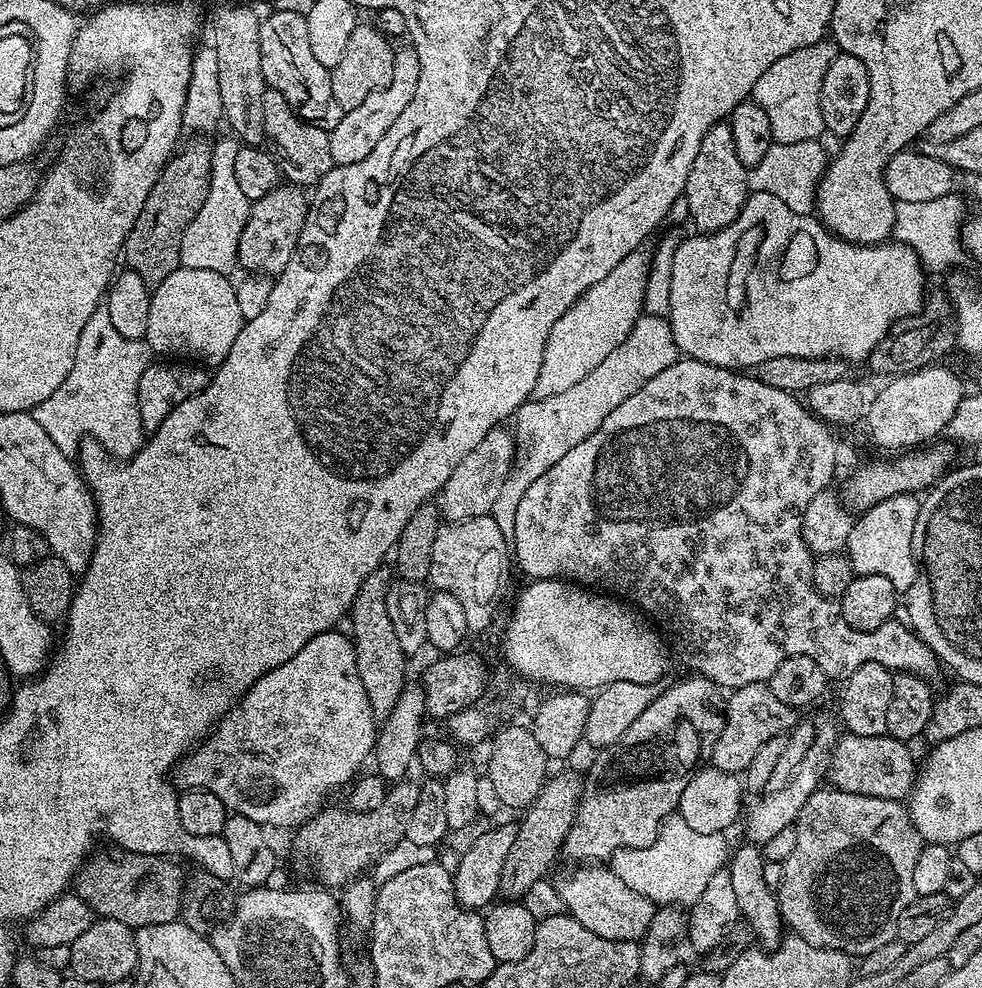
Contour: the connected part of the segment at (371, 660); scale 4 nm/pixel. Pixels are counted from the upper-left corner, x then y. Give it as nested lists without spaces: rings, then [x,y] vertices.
[[[382,566],[374,570],[362,582],[350,613],[352,622],[350,636],[352,645],[356,647],[358,676],[362,678],[362,686],[366,686],[366,696],[370,698],[370,710],[374,710],[377,721],[380,722],[387,718],[394,710],[394,706],[398,706],[399,695],[402,694],[408,680],[406,678],[409,661],[398,642],[394,625],[390,622],[390,613],[386,610],[388,585],[393,579],[394,572],[391,567]]]

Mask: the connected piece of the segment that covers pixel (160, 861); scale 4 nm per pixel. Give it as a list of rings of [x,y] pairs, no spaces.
[[[112,850],[116,852],[100,852],[89,855],[88,859],[84,861],[84,864],[80,867],[79,872],[76,874],[74,881],[74,895],[78,898],[82,898],[82,902],[86,902],[92,907],[93,913],[97,917],[113,920],[114,922],[122,922],[127,928],[133,930],[141,928],[142,926],[154,926],[155,924],[165,924],[166,922],[174,922],[180,920],[180,906],[184,903],[184,889],[186,887],[186,872],[179,868],[177,861],[170,856],[147,856],[146,854],[138,854],[137,852],[125,852],[123,850]]]

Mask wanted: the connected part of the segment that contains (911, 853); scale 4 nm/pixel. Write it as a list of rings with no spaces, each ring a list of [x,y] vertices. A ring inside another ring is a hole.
[[[821,786],[806,798],[806,806],[802,806],[798,814],[794,831],[794,850],[790,850],[783,861],[781,886],[775,891],[785,925],[810,942],[810,946],[833,948],[853,958],[863,958],[870,950],[879,950],[886,942],[897,939],[898,918],[917,898],[914,865],[926,843],[918,834],[907,807],[890,798],[874,798]]]

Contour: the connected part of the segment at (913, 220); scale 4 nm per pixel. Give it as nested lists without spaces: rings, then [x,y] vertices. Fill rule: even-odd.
[[[953,194],[933,198],[930,202],[896,201],[892,236],[899,243],[912,248],[914,254],[918,254],[921,268],[929,273],[944,274],[953,266],[963,265],[963,260],[966,260],[964,246],[960,243],[960,229],[966,219],[963,199],[963,195]]]

